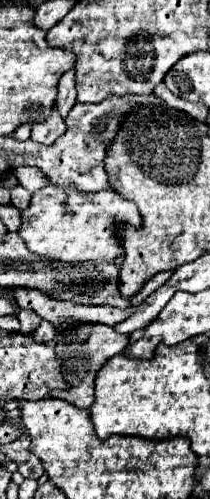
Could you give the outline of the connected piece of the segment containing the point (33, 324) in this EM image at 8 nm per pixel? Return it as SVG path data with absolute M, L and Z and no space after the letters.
M21 309L17 313L17 317L21 321L21 333L25 333L25 335L31 333L33 329L37 329L39 323L41 323L41 317L35 311L29 311L29 309Z

